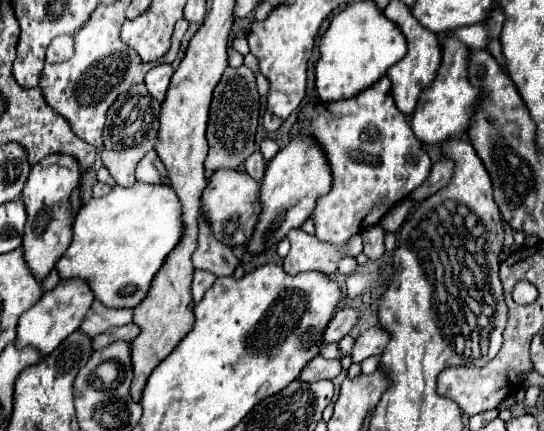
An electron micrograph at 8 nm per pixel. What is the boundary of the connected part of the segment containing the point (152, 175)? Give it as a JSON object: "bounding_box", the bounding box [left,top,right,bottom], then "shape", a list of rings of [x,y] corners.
{"bounding_box":[136,150,158,184],"shape":[[[150,150],[144,156],[144,160],[138,164],[136,168],[136,180],[142,180],[142,182],[150,182],[150,184],[156,184],[158,182],[158,171],[154,166],[154,160],[157,158],[155,150]]]}

